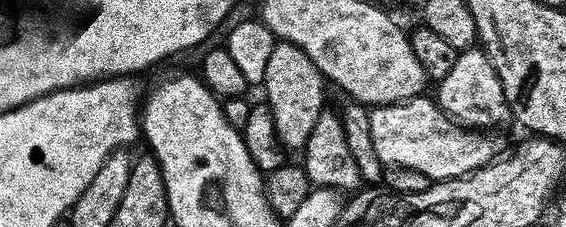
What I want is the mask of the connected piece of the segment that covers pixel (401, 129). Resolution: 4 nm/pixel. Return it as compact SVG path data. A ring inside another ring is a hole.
M414 98L401 106L380 106L370 111L373 145L384 167L413 168L413 172L421 172L436 183L466 178L496 161L491 136L452 122L438 101L429 99Z

